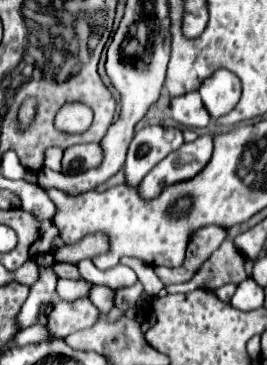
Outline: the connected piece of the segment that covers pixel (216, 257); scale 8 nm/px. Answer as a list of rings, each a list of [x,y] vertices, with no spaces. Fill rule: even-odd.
[[[226,238],[222,242],[222,246],[202,264],[200,272],[196,272],[190,282],[178,284],[178,286],[168,286],[168,288],[172,294],[174,292],[190,292],[196,288],[214,292],[216,288],[230,284],[230,282],[240,284],[242,280],[248,278],[246,262],[248,262],[248,258],[236,250],[236,246],[230,238]]]

